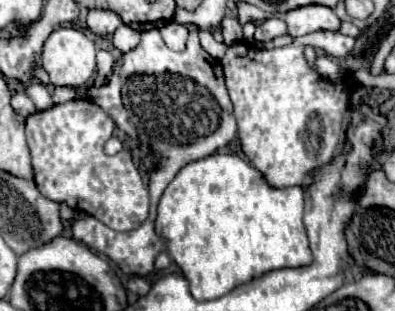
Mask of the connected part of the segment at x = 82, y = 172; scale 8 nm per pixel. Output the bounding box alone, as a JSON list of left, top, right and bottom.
[26,98,148,228]

